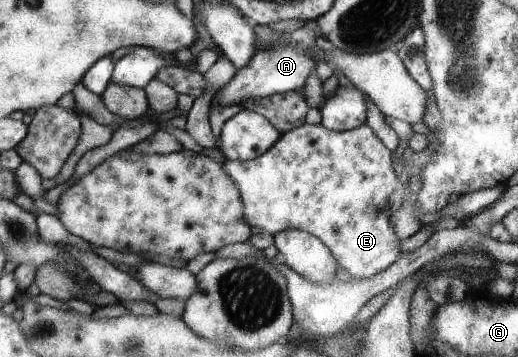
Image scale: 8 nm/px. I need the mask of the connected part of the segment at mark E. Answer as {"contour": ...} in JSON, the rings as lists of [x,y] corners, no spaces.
{"contour":[[[303,123],[299,127],[290,129],[279,136],[279,139],[261,156],[254,157],[250,160],[227,160],[225,165],[227,175],[231,181],[238,186],[238,192],[242,196],[243,213],[246,216],[247,225],[252,228],[257,228],[260,231],[267,233],[277,233],[283,230],[301,230],[307,232],[316,238],[319,238],[323,245],[330,249],[330,252],[337,259],[338,265],[346,269],[352,278],[368,278],[376,273],[382,272],[385,268],[389,268],[393,263],[401,260],[401,241],[394,234],[392,225],[389,225],[389,203],[387,197],[389,193],[393,193],[395,185],[397,185],[397,177],[391,169],[391,161],[389,161],[389,151],[383,147],[383,142],[375,135],[374,131],[366,123],[358,125],[350,130],[336,132],[335,130],[327,129],[321,124]]]}

